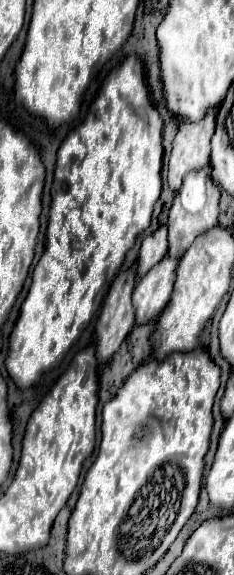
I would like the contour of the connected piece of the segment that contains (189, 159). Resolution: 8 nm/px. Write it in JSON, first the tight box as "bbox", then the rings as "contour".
{"bbox":[168,107,216,191],"contour":[[[216,107],[208,111],[198,123],[182,121],[172,143],[172,155],[168,163],[168,187],[178,191],[182,179],[190,171],[198,171],[210,161],[210,139],[216,125]]]}

